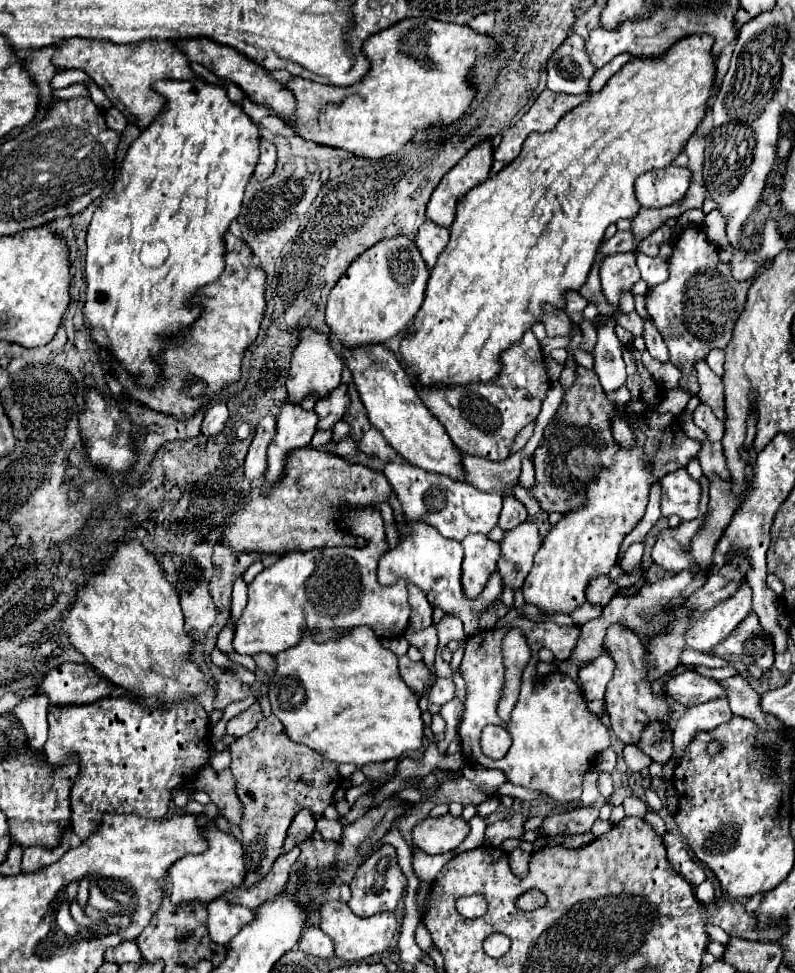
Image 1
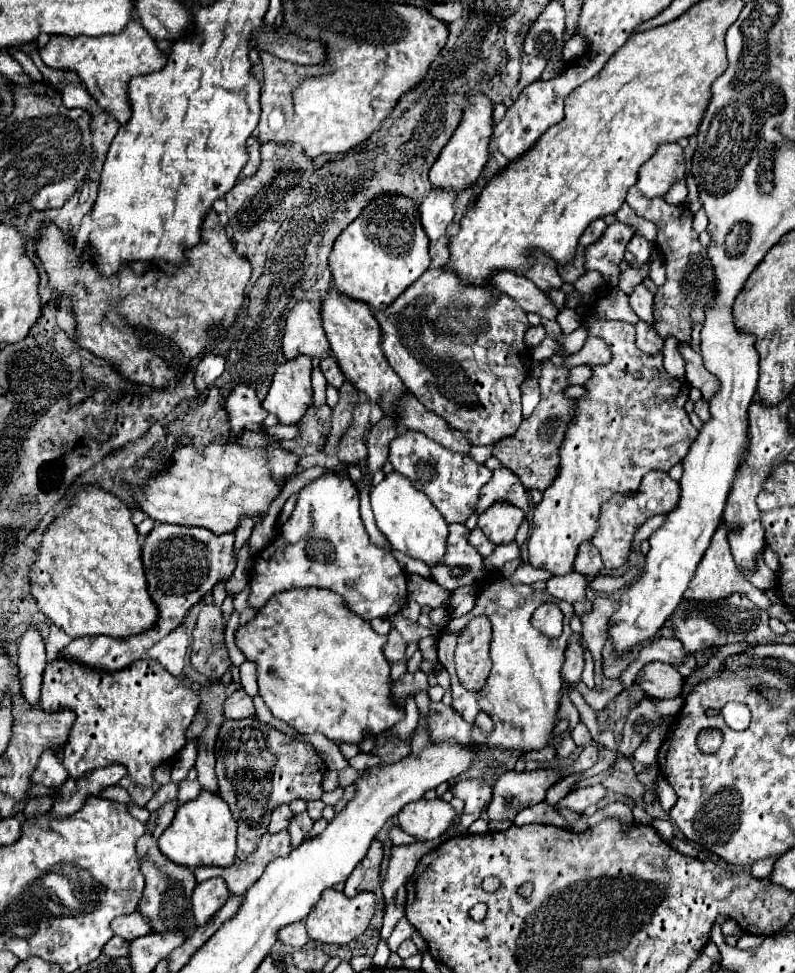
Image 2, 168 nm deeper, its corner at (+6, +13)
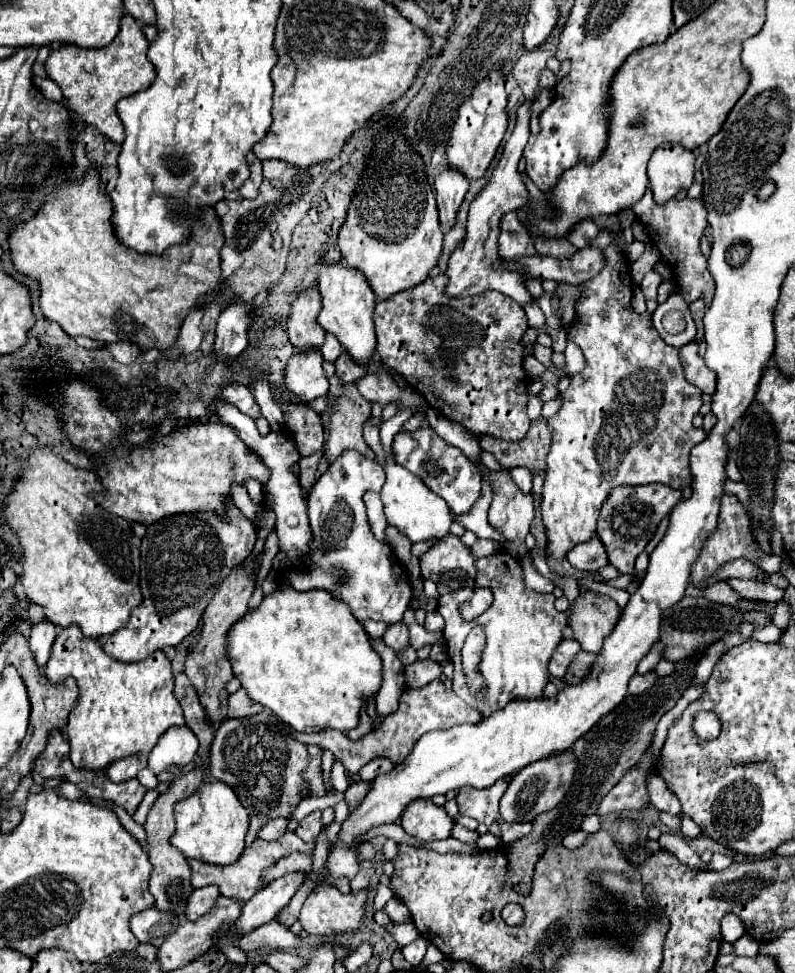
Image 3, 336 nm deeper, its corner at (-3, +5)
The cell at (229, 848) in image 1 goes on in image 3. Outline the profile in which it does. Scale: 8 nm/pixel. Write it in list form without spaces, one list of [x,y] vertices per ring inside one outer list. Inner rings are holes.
[[[203,783],[191,797],[175,803],[175,821],[177,829],[171,837],[171,845],[189,859],[199,859],[213,865],[231,865],[245,849],[249,815],[239,799],[235,799],[235,791],[231,791],[225,783]]]

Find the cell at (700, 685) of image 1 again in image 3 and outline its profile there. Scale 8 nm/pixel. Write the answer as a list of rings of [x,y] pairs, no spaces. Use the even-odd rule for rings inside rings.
[[[635,673],[633,677],[631,677],[631,681],[629,681],[629,693],[631,695],[639,695],[639,693],[643,693],[645,689],[649,689],[653,683],[655,683],[655,679],[657,679],[657,675],[655,673],[645,673],[645,675],[639,675],[639,673]]]

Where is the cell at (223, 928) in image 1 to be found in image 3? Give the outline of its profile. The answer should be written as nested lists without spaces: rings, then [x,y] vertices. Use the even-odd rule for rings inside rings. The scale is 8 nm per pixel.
[[[207,885],[203,889],[195,889],[191,893],[191,899],[187,901],[187,915],[185,917],[189,921],[197,921],[201,915],[211,911],[211,907],[215,905],[217,897],[219,897],[219,889],[215,885]]]

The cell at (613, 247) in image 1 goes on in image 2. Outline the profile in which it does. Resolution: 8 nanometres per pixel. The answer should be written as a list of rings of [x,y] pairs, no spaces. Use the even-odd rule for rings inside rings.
[[[604,219],[594,221],[594,223],[588,227],[588,231],[580,237],[580,245],[582,245],[582,247],[590,247],[592,243],[596,243],[596,241],[602,237],[604,231],[606,231],[606,223],[604,223]]]

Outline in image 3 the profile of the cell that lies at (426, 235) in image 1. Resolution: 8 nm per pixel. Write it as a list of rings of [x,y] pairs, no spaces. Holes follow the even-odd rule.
[[[445,167],[445,171],[441,171],[435,177],[433,187],[437,193],[439,221],[445,227],[453,227],[455,217],[457,217],[457,209],[469,189],[469,179],[461,171],[455,171],[453,167]]]

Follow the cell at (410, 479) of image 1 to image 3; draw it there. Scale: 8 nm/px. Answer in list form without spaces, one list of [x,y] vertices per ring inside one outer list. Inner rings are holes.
[[[423,425],[415,431],[399,431],[393,439],[393,453],[399,465],[415,473],[427,487],[431,487],[431,491],[447,501],[453,515],[467,513],[477,501],[481,491],[481,471],[463,455],[461,449],[443,441],[429,425]]]

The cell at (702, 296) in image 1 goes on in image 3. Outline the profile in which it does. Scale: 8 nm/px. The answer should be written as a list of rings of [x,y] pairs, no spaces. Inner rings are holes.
[[[651,189],[645,191],[645,195],[633,205],[635,215],[641,219],[643,225],[651,229],[651,241],[655,245],[667,245],[669,249],[663,249],[663,255],[667,261],[675,261],[675,273],[677,273],[677,291],[683,295],[687,303],[693,303],[695,299],[705,299],[709,305],[713,299],[715,281],[707,269],[707,259],[703,257],[699,249],[699,241],[707,231],[707,209],[703,199],[671,199],[665,205],[657,205],[651,197]]]

